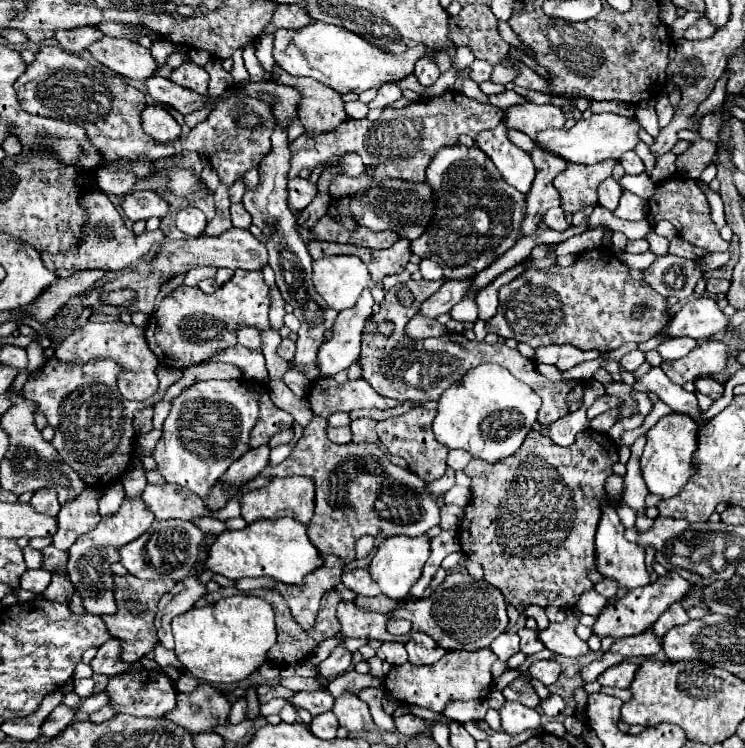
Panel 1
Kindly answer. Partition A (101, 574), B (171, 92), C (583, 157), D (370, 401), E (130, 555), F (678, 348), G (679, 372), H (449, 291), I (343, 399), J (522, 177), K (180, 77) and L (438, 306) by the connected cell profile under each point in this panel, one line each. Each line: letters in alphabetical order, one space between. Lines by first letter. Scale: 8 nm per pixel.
A
B
C
D I
E
F
G
H L
J
K

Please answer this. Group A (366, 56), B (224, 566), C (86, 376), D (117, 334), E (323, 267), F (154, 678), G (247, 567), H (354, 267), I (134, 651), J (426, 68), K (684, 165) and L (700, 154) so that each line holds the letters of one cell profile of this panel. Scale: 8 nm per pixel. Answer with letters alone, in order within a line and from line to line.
A
B G
C
D
E H
F
I
J
K L

